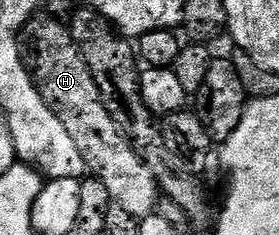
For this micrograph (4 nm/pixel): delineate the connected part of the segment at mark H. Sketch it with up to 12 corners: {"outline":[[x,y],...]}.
{"outline":[[71,29],[22,31],[40,95],[91,177],[138,219],[162,195],[94,84]]}

